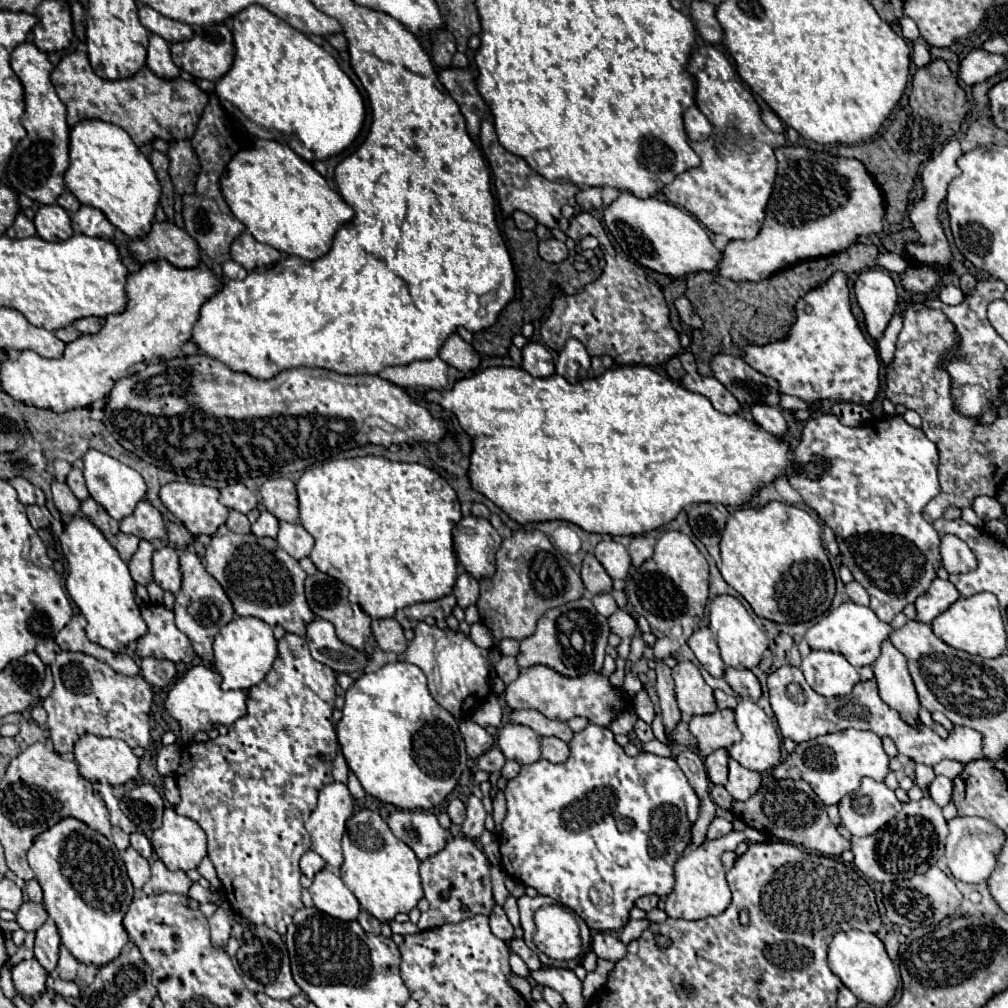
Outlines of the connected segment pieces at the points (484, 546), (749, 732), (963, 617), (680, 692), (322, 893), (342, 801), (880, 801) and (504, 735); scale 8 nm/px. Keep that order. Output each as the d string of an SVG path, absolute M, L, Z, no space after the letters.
M469 516L463 518L455 532L455 552L459 564L473 576L493 576L495 572L495 552L501 546L499 532L489 520Z
M739 700L735 722L741 730L741 742L729 748L729 756L743 768L765 772L781 762L781 740L773 720L751 700Z
M981 592L969 598L959 598L955 604L951 604L943 614L939 614L933 620L933 632L945 644L983 658L995 658L1005 652L1007 638L1005 638L1001 612L999 612L999 602L989 592Z
M677 662L677 666L673 668L673 680L677 704L683 714L711 714L717 710L713 690L703 680L699 668L693 662Z
M329 866L315 874L309 892L315 908L329 916L335 916L339 920L355 920L359 914L357 898L343 884L341 876Z
M341 782L327 784L319 792L317 808L311 812L305 828L311 836L311 848L335 870L343 864L341 836L353 814L353 796Z
M865 778L861 786L839 802L839 816L843 826L853 836L869 836L885 826L901 810L895 792L883 782Z
M513 722L505 724L499 730L497 744L505 754L505 758L515 760L519 764L533 764L541 758L539 736L523 724L513 724Z

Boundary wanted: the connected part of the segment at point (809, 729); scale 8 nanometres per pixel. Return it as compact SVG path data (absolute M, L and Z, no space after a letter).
M781 666L781 668L777 668L775 672L769 674L767 688L769 688L771 710L775 714L779 732L781 732L783 738L791 738L795 744L817 738L817 736L823 736L823 734L839 732L839 730L845 730L845 728L857 728L857 730L871 730L871 732L879 734L881 738L891 736L895 740L895 744L897 744L899 754L909 756L911 760L923 762L923 764L929 764L929 766L935 766L943 758L959 760L963 764L969 764L969 762L973 762L977 758L983 758L981 734L977 730L965 728L965 726L955 726L955 730L949 734L949 738L943 740L923 724L919 724L917 728L911 728L895 710L891 710L879 698L875 680L855 684L853 692L847 694L847 696L825 698L825 696L819 696L805 682L805 676L803 676L803 672L799 668Z

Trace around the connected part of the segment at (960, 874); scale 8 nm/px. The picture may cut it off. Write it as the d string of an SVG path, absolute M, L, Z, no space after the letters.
M957 816L957 818L949 820L949 836L947 836L947 844L945 844L947 866L949 866L951 874L961 882L969 882L969 884L985 882L997 864L997 856L999 856L1003 844L1005 844L1003 830L997 828L995 824L991 824L989 820L977 818L977 816L973 816L973 818Z

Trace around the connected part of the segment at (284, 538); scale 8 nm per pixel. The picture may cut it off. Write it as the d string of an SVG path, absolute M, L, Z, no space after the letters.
M279 522L277 544L295 560L309 556L313 548L311 534L301 524L289 524L289 522Z

